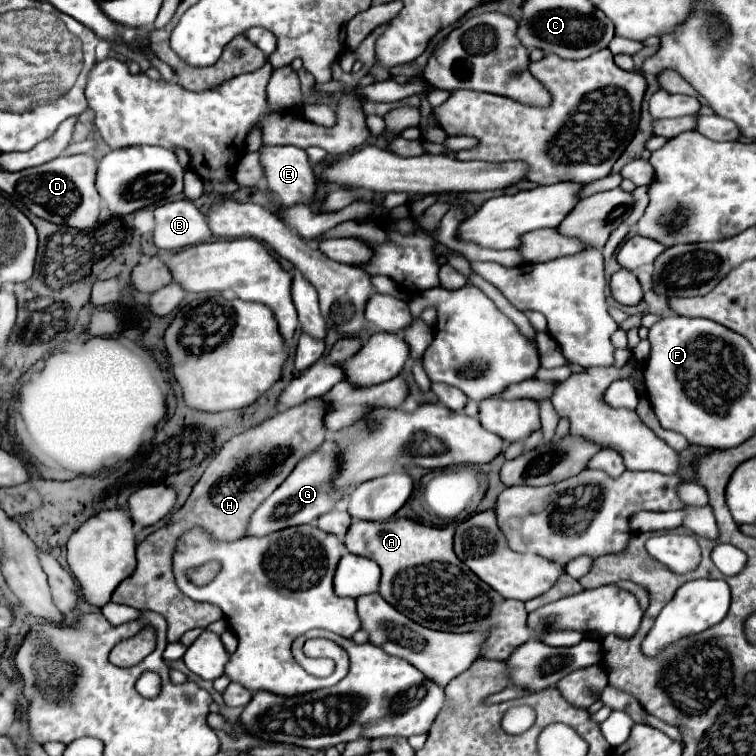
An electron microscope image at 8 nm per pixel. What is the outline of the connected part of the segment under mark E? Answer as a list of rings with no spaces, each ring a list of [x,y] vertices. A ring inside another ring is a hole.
[[[262,145],[260,163],[268,189],[278,195],[284,207],[292,207],[302,203],[306,197],[314,197],[316,175],[304,149],[292,145]]]

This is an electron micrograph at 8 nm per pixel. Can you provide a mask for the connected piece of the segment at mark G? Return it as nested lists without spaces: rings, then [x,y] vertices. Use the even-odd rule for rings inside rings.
[[[326,439],[324,445],[318,449],[318,453],[312,453],[306,457],[306,461],[300,461],[300,465],[296,465],[296,469],[290,473],[288,481],[284,481],[284,485],[280,485],[280,489],[276,489],[250,517],[246,535],[250,537],[264,537],[268,533],[274,531],[282,531],[286,527],[294,527],[294,525],[304,525],[310,523],[314,519],[318,519],[322,513],[332,511],[332,507],[340,501],[342,493],[334,491],[332,487],[332,479],[338,471],[336,465],[336,445],[332,439]]]

